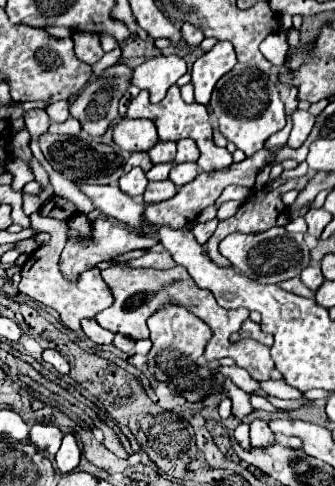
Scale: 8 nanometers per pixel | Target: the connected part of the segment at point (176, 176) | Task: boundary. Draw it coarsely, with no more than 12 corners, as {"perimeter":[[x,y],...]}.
{"perimeter":[[197,162],[173,166],[169,180],[177,186],[191,182],[199,174]]}

